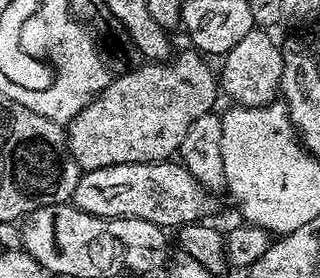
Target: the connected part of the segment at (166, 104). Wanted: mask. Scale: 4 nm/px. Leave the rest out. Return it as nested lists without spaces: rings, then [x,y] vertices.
[[[187,50],[171,61],[148,61],[145,67],[136,65],[125,75],[115,76],[106,90],[71,119],[66,127],[68,152],[81,172],[110,165],[163,163],[179,152],[190,125],[215,108],[218,96],[218,75],[211,62]]]

